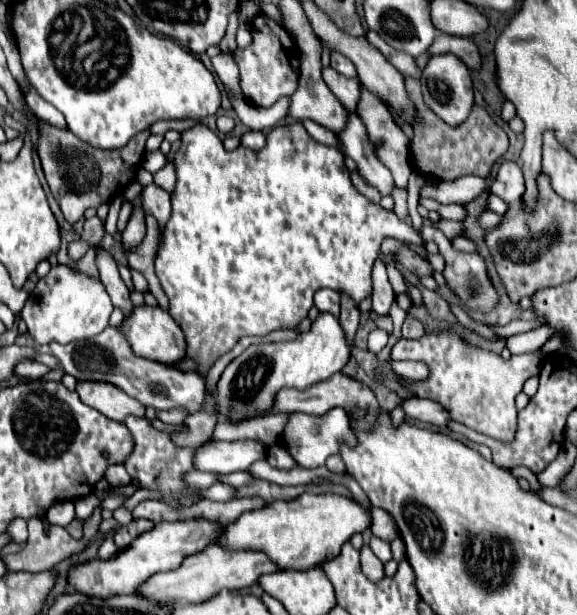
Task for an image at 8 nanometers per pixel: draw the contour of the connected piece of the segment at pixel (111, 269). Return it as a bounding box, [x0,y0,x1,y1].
[96,251,132,319]

